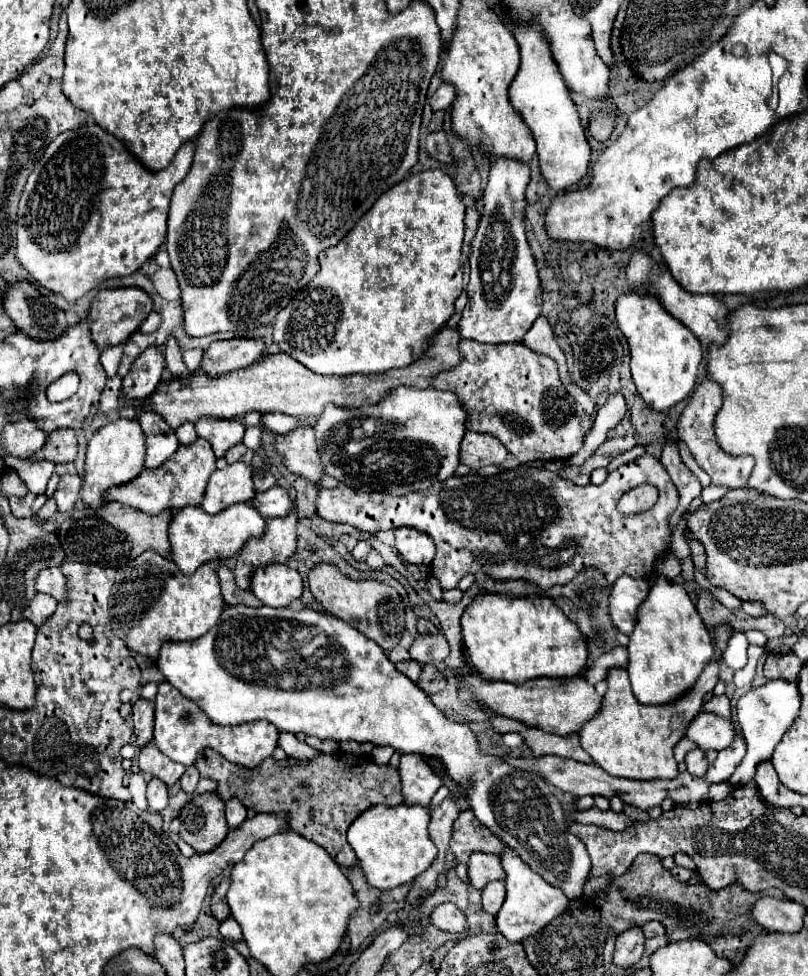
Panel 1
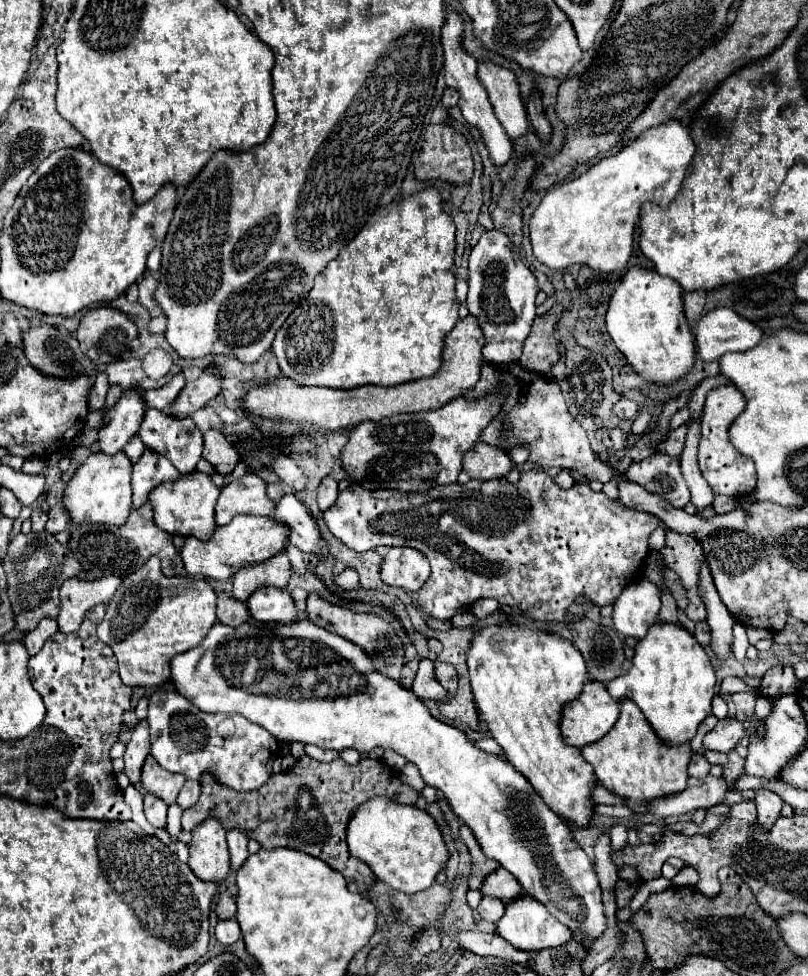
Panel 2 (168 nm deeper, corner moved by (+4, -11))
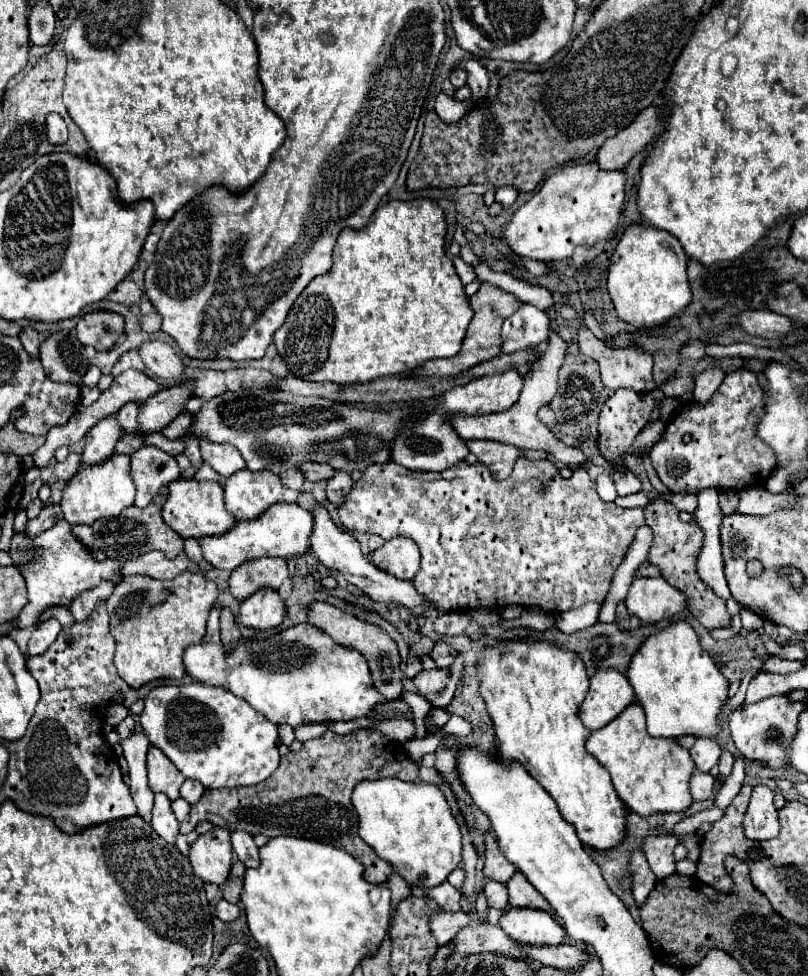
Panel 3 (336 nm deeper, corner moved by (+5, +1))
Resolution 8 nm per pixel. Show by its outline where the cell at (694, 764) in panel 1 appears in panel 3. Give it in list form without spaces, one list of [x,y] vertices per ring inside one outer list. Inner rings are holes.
[[[696,739],[694,747],[690,749],[690,755],[692,755],[692,759],[700,771],[710,771],[718,763],[720,745],[716,745],[716,741]]]

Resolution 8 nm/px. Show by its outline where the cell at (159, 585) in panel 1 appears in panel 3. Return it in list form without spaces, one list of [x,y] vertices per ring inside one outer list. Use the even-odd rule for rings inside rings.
[[[182,573],[172,581],[160,581],[146,575],[130,575],[114,587],[112,597],[106,601],[110,615],[110,633],[116,639],[114,665],[118,669],[118,675],[128,683],[128,687],[140,689],[154,679],[182,679],[186,675],[182,655],[186,647],[202,641],[206,633],[206,619],[212,605],[216,603],[216,597],[216,583],[206,579],[202,573]]]

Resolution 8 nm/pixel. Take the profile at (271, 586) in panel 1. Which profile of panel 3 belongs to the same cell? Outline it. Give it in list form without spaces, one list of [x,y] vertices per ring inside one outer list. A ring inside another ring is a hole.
[[[262,589],[260,593],[248,597],[248,601],[242,601],[238,621],[244,627],[266,631],[278,627],[284,615],[286,611],[280,595],[274,589]]]

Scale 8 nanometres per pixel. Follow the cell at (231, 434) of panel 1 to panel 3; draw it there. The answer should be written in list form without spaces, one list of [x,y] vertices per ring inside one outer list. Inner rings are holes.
[[[200,441],[200,451],[204,461],[222,477],[230,477],[232,473],[244,469],[244,459],[240,455],[240,451],[232,445],[216,445],[210,441]]]

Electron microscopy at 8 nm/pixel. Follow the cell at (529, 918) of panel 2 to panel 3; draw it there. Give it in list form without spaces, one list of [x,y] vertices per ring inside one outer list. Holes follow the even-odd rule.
[[[510,907],[500,917],[500,927],[516,943],[544,947],[562,945],[566,941],[564,927],[550,913],[538,909]]]

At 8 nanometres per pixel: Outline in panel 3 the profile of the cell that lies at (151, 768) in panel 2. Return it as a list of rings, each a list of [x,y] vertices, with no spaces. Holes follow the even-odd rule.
[[[154,745],[148,749],[148,783],[154,793],[164,793],[170,801],[178,799],[184,775],[172,765],[172,761]]]

